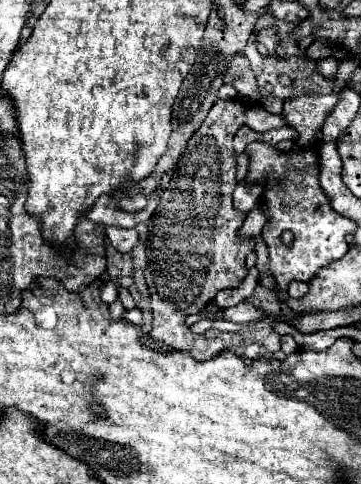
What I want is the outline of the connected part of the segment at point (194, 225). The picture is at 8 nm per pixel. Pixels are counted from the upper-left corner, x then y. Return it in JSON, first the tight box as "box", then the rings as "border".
{"box":[146,99,284,361],"border":[[[218,99],[208,111],[204,123],[190,137],[168,185],[162,189],[160,205],[148,221],[146,241],[146,283],[152,303],[152,331],[160,351],[178,349],[188,351],[196,361],[212,359],[222,349],[238,347],[244,336],[210,329],[206,333],[192,333],[184,317],[198,313],[206,303],[214,301],[220,289],[234,289],[246,277],[246,255],[254,243],[238,243],[236,233],[244,215],[234,211],[232,193],[236,187],[236,157],[232,137],[238,127],[248,125],[254,131],[270,131],[284,127],[284,115],[272,115],[260,104],[244,107],[238,99]]]}

